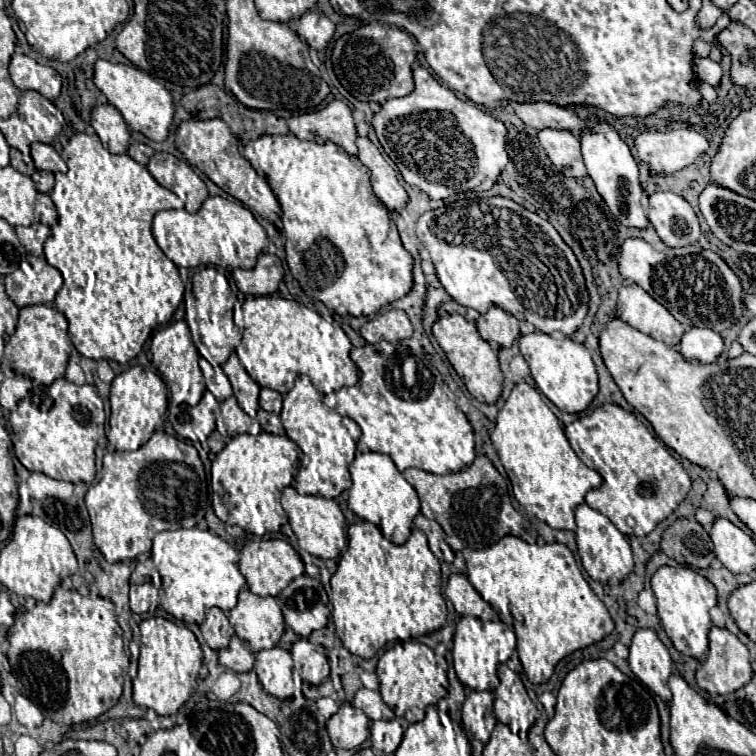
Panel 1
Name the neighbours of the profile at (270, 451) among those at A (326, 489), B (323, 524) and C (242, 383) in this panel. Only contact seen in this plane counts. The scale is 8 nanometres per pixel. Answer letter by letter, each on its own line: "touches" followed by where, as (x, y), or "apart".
A: touches (294, 442)
B: touches (287, 516)
C: apart

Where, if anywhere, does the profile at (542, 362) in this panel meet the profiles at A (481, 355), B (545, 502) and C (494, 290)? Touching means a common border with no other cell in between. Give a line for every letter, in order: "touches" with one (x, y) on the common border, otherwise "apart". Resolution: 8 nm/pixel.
A: apart
B: touches (536, 388)
C: touches (545, 332)

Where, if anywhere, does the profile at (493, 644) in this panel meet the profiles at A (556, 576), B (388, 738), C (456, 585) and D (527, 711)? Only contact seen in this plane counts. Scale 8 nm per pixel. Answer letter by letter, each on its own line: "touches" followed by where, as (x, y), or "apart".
A: touches (516, 640)
B: apart
C: touches (477, 617)
D: touches (497, 675)

